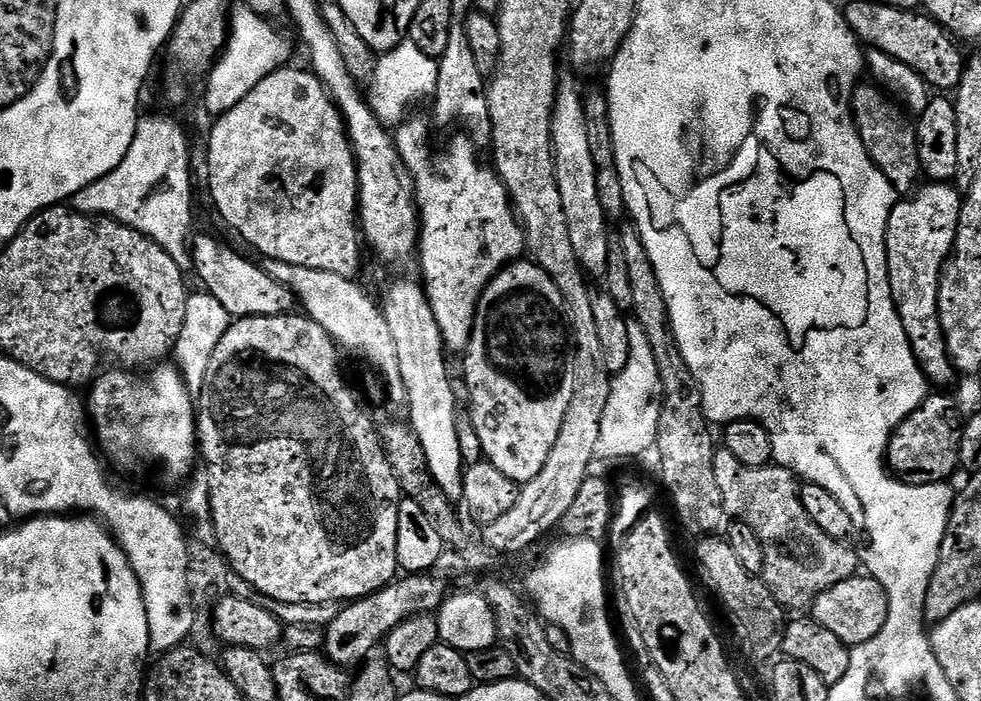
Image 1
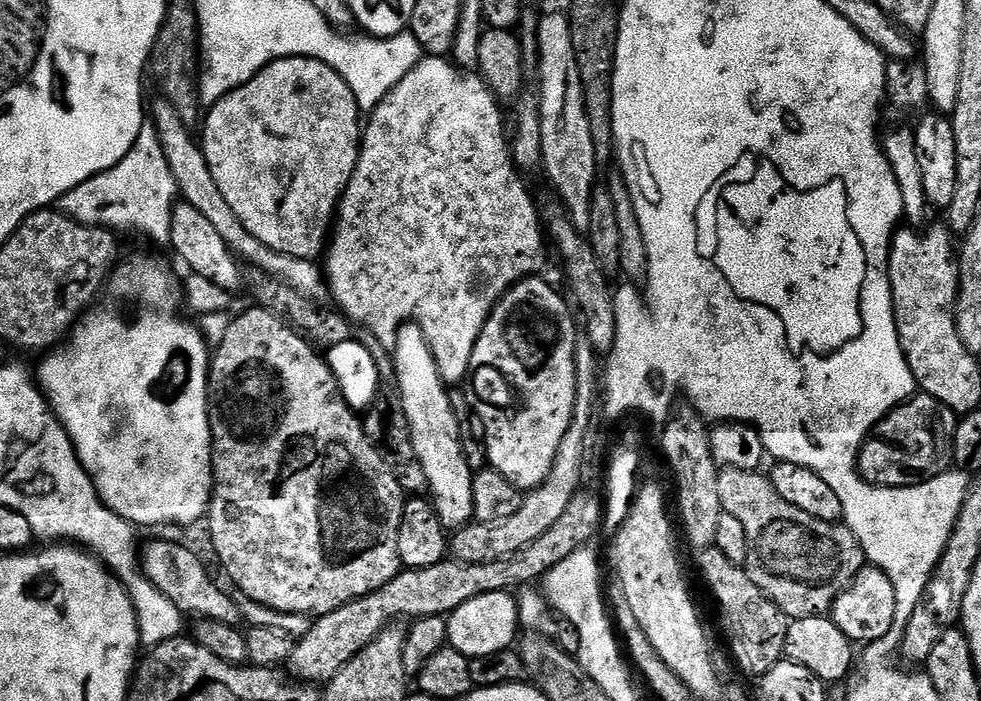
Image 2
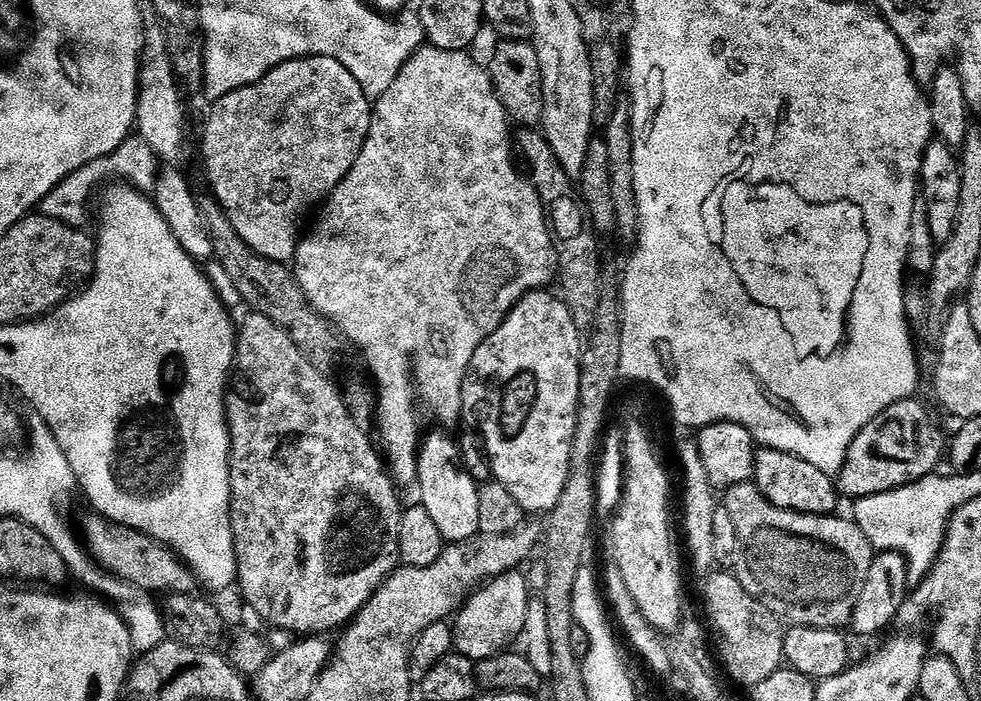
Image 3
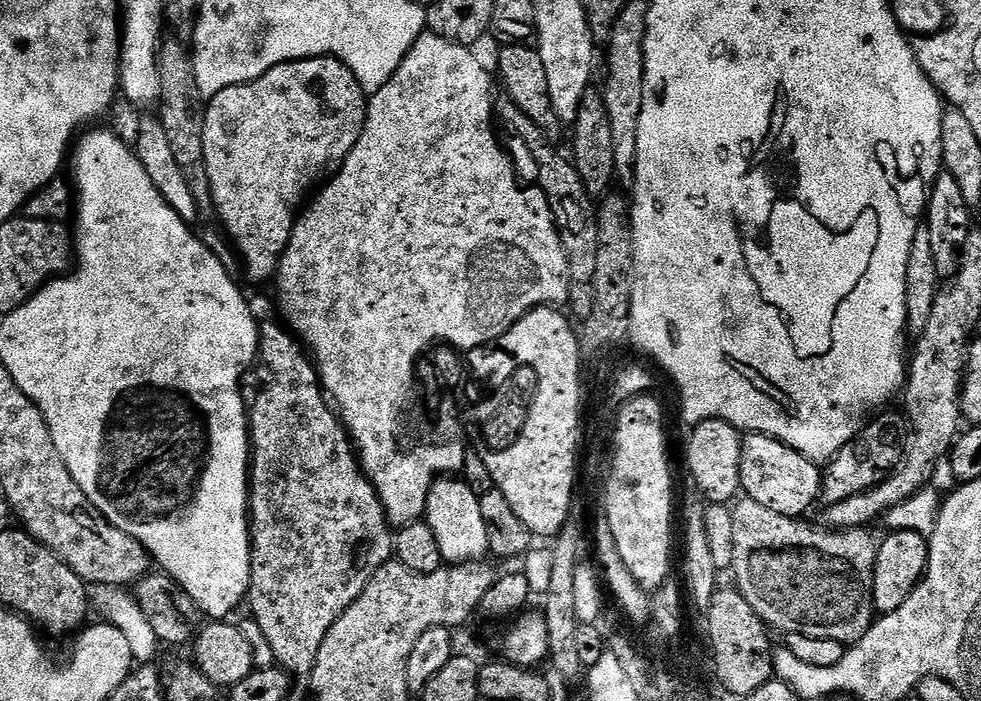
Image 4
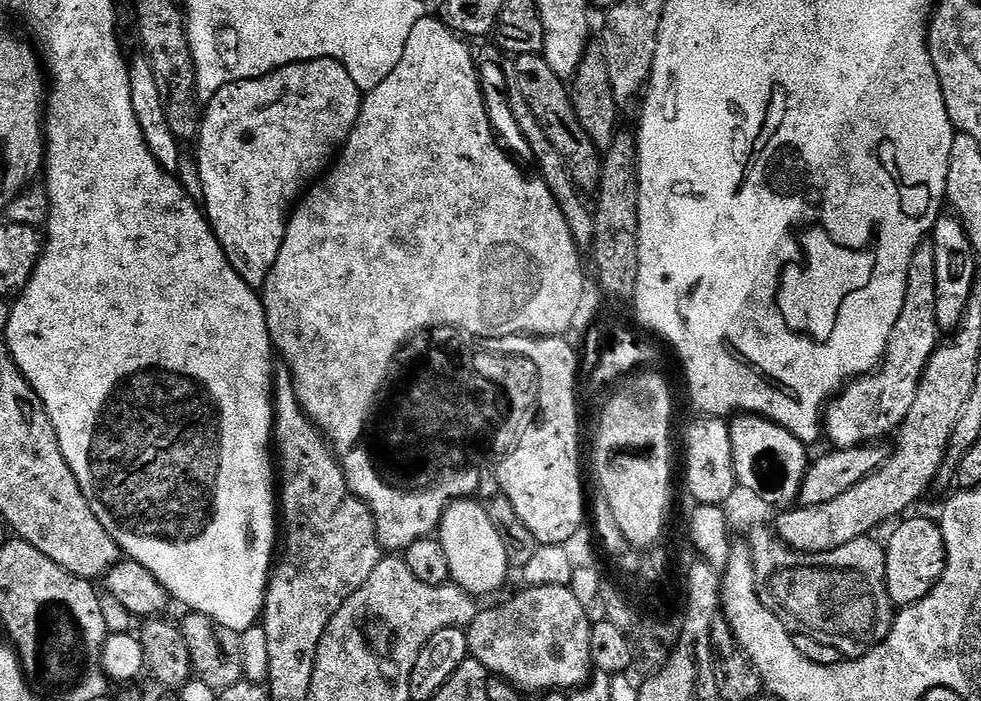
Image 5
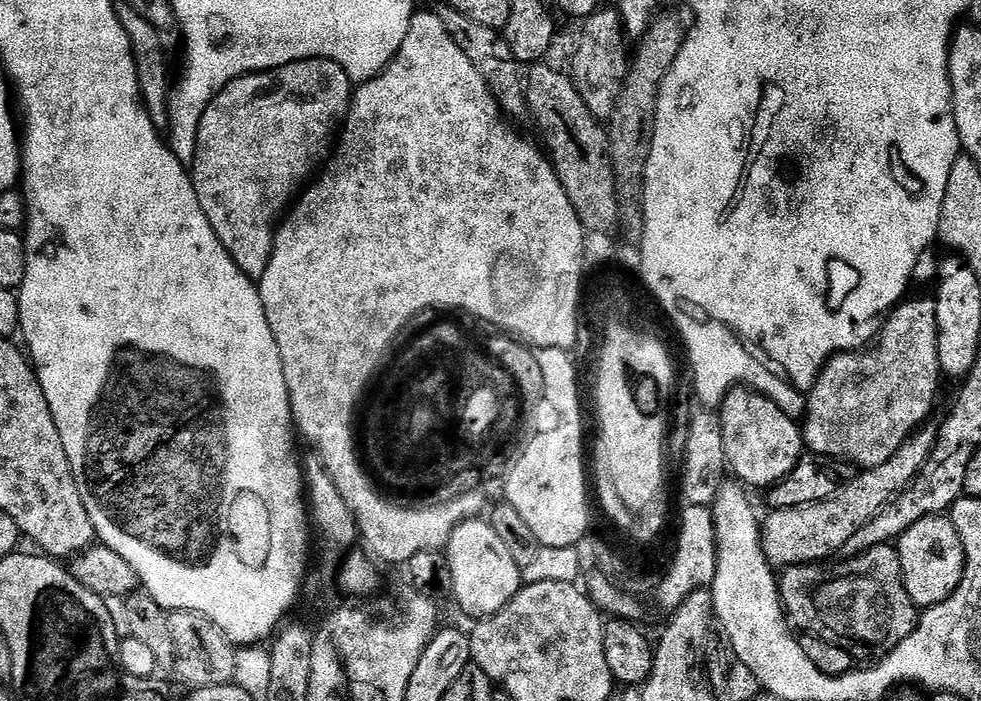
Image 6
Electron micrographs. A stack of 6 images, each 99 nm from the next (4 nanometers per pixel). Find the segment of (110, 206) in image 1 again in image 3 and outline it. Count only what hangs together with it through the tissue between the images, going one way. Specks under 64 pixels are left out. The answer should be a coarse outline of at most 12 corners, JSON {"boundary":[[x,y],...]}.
{"boundary":[[133,134],[117,152],[62,178],[38,212],[84,228],[105,182],[156,187],[154,150]]}

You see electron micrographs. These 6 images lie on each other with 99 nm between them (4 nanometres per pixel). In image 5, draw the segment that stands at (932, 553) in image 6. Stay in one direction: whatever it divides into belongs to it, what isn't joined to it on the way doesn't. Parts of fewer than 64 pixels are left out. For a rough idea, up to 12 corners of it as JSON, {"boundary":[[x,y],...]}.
{"boundary":[[897,523],[886,540],[893,605],[916,604],[942,578],[939,523]]}

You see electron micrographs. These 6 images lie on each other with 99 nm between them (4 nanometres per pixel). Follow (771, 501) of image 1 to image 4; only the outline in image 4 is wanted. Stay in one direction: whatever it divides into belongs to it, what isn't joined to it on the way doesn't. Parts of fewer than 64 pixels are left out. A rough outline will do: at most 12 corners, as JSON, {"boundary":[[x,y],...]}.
{"boundary":[[747,498],[730,572],[784,634],[857,644],[878,540]]}

